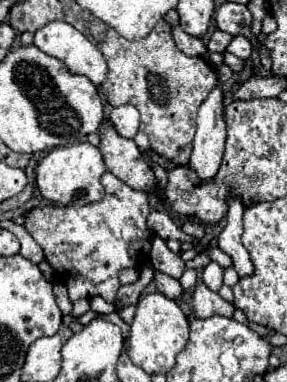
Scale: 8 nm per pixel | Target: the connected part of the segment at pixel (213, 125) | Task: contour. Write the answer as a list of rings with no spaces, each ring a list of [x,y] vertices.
[[[215,88],[197,112],[197,134],[189,160],[189,168],[199,176],[203,184],[211,182],[221,166],[225,136],[221,90]]]

